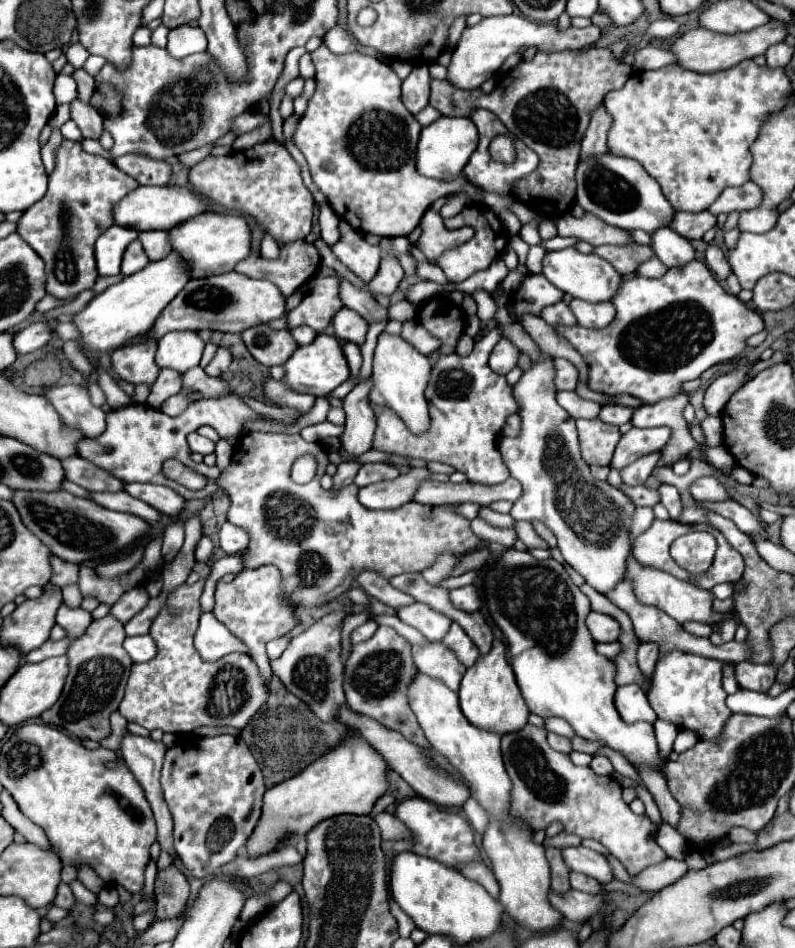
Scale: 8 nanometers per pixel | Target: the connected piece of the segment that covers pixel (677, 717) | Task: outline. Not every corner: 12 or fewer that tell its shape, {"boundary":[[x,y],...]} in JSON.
{"boundary":[[660,658],[648,694],[658,718],[702,740],[722,732],[724,662]]}

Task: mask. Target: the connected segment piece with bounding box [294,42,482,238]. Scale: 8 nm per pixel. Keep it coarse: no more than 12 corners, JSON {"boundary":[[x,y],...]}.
{"boundary":[[312,52],[294,142],[330,208],[408,236],[440,196],[386,62]]}

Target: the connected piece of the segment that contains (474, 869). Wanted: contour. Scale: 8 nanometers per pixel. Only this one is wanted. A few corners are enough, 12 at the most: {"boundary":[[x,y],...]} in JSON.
{"boundary":[[482,862],[464,866],[462,874],[482,884],[492,898],[500,888],[492,868]]}

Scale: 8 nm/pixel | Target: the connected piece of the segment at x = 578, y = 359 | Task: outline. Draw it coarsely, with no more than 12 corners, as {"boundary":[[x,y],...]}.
{"boundary":[[524,316],[526,332],[542,352],[570,360],[580,382],[588,382],[588,364],[538,316]]}

